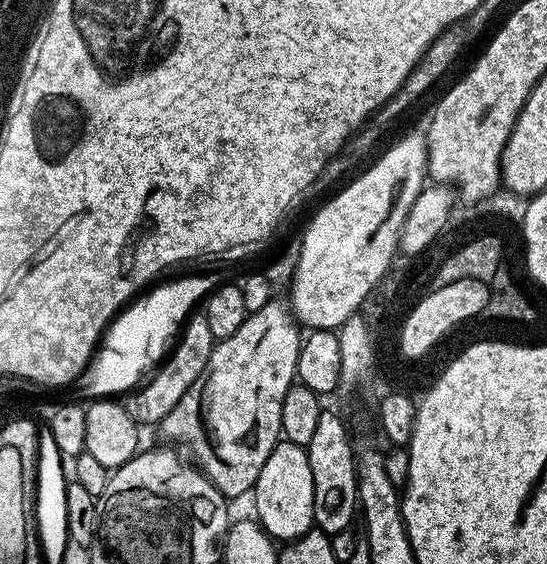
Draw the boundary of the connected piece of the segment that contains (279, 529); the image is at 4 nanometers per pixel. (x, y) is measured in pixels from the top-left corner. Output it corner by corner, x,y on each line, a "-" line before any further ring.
278,442
271,456
267,456
267,464
263,464
263,472
259,472
259,480
251,491
252,498
257,505
256,521
261,523
270,539
278,543
291,543
314,529
313,481
308,449
296,446
294,442

